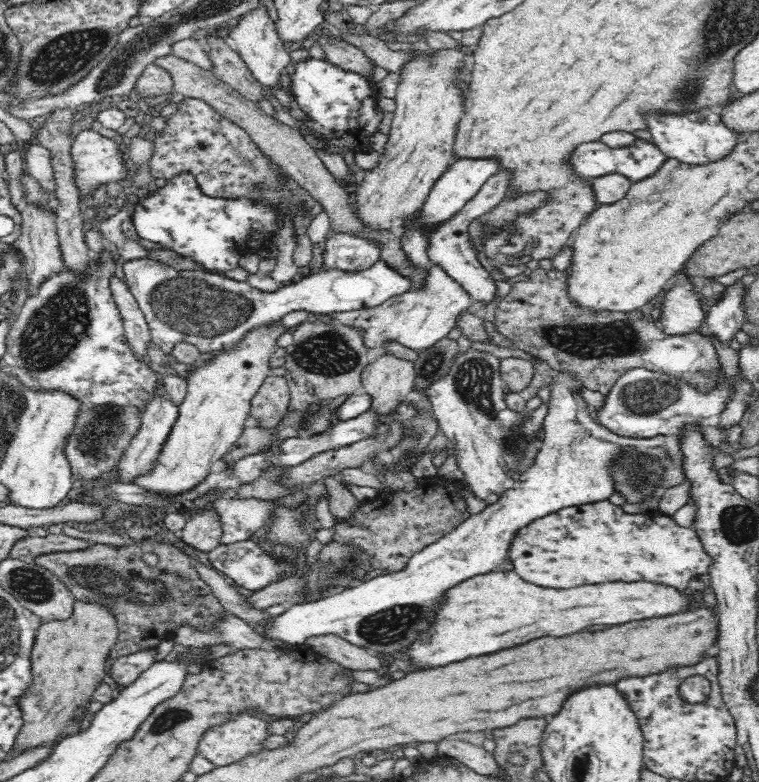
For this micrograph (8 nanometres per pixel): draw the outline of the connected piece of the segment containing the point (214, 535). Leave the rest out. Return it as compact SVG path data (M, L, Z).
M205 510L202 515L192 515L184 525L184 528L178 532L182 542L209 553L221 543L223 530L218 521L218 517L211 510Z

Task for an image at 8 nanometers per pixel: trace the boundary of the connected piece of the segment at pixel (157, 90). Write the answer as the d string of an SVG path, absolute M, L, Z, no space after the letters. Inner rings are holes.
M154 63L147 64L140 73L138 80L133 86L133 97L135 99L158 98L171 94L174 91L174 84L169 72L163 68L154 66Z

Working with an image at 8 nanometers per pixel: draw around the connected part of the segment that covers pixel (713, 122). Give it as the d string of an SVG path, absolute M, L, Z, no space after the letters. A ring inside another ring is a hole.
M700 107L684 112L644 111L643 119L647 130L654 138L654 144L670 158L686 163L704 164L709 160L723 157L735 143L735 132L724 123L723 115L714 112L712 107Z

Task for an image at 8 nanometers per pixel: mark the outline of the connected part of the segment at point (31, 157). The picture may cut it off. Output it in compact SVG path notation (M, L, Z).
M28 144L26 149L26 173L34 178L42 189L55 195L56 181L50 151L40 144Z

